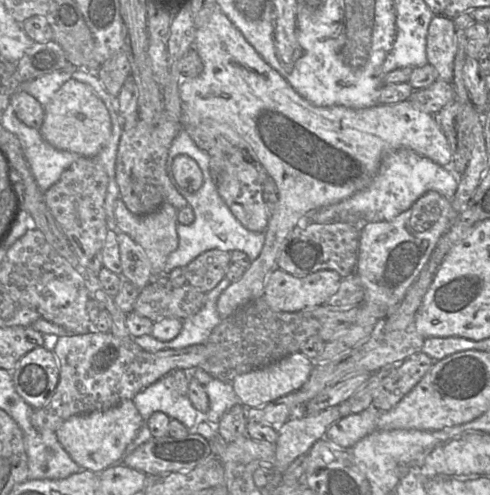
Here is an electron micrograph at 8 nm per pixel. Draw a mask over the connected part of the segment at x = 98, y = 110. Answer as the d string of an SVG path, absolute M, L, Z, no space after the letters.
M71 78L44 106L44 120L39 131L49 144L59 150L94 157L107 144L112 124L110 114L96 92L88 84Z

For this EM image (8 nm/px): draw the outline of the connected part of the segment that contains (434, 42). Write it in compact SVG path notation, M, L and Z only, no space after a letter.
M434 15L427 33L427 58L440 80L452 82L456 53L455 23L446 16Z

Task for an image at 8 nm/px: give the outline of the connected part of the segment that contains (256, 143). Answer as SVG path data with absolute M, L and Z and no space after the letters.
M215 8L209 20L196 29L193 48L202 60L203 71L195 78L182 79L180 83L179 96L184 114L188 118L207 118L231 126L251 147L278 189L278 202L270 215L259 256L245 269L242 277L232 282L217 300L217 311L221 319L227 318L246 303L262 297L266 280L276 268L278 255L295 226L304 222L315 210L365 189L377 174L383 159L392 151L408 148L440 166L451 167L451 148L434 115L420 110L409 100L362 109L315 106L300 96L259 56L219 8Z

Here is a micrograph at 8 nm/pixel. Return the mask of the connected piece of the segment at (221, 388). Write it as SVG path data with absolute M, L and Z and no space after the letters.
M212 378L204 389L209 399L209 409L204 415L204 419L216 426L222 415L231 407L241 404L237 397L232 382L223 382Z

